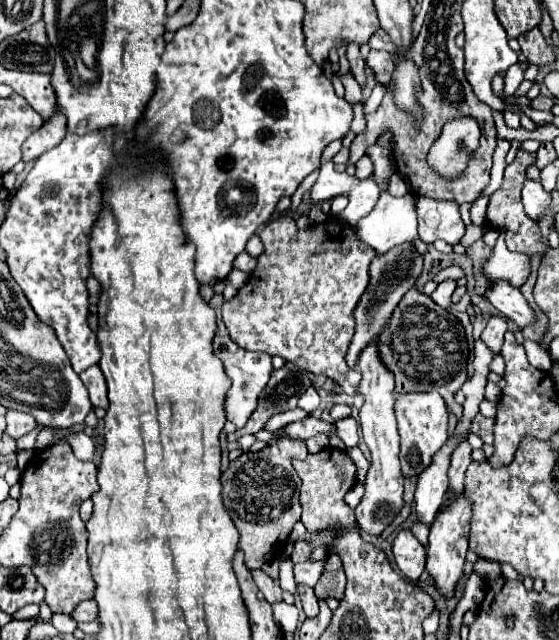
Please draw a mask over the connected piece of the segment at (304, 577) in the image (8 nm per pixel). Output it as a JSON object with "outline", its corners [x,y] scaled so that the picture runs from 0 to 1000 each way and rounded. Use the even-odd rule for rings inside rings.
{"outline":[[[571,875],[571,878],[542,878],[542,881],[528,881],[528,906],[531,913],[549,913],[549,916],[564,916],[578,897],[578,888],[581,888],[581,875]]]}

